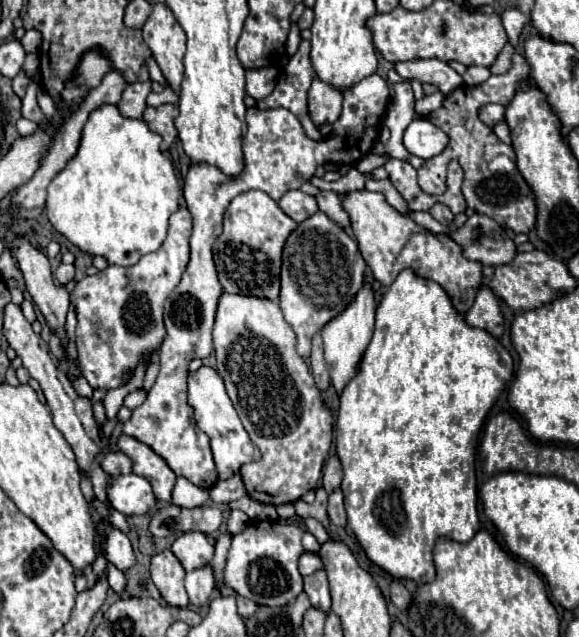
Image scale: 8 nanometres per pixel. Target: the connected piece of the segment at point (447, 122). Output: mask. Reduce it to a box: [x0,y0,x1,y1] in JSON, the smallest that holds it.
[417,54,537,234]

